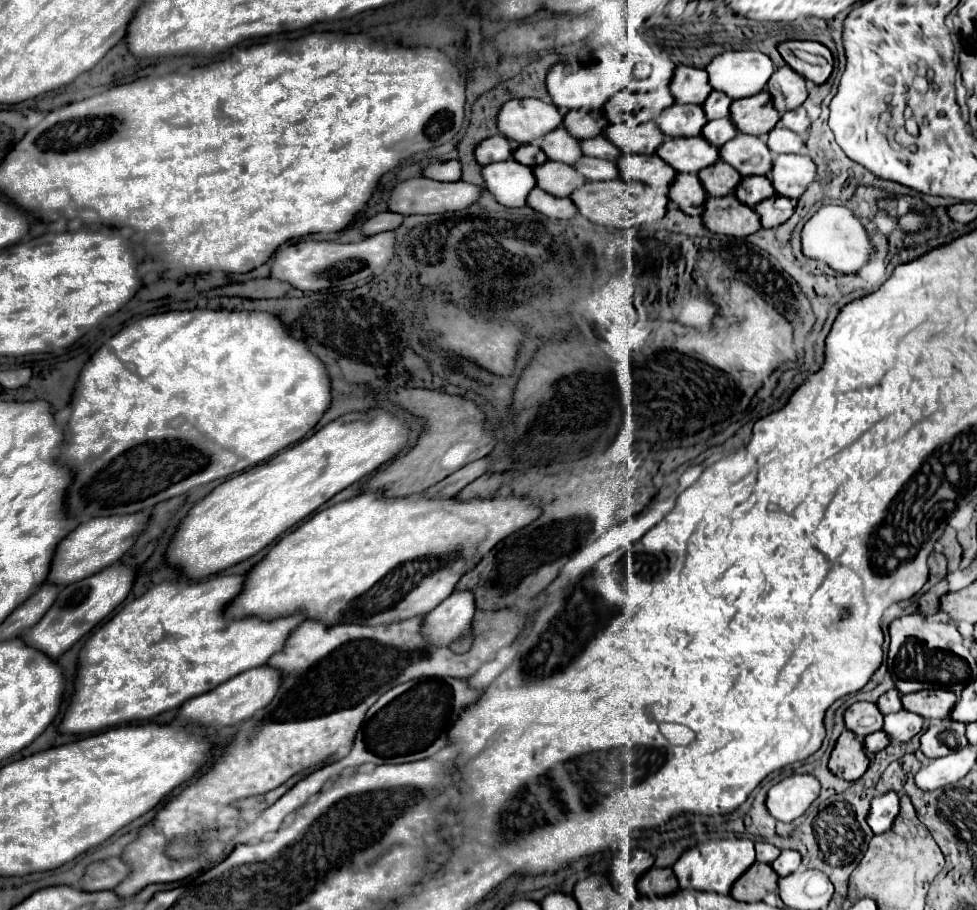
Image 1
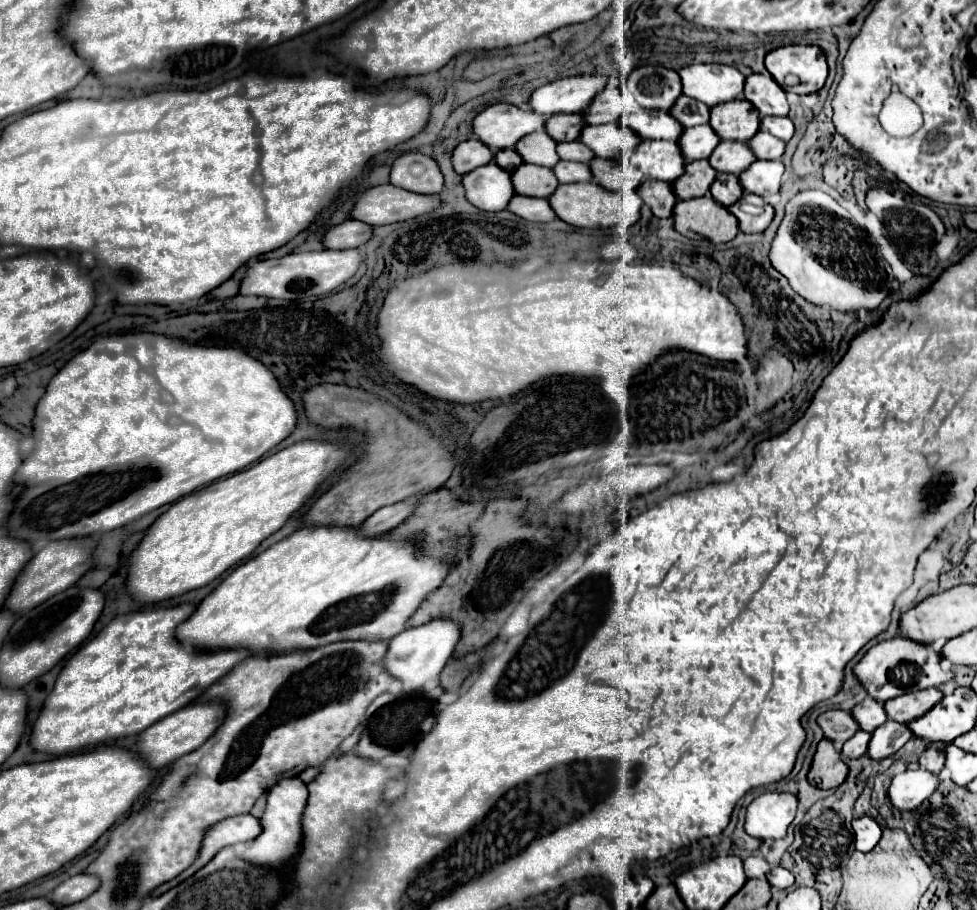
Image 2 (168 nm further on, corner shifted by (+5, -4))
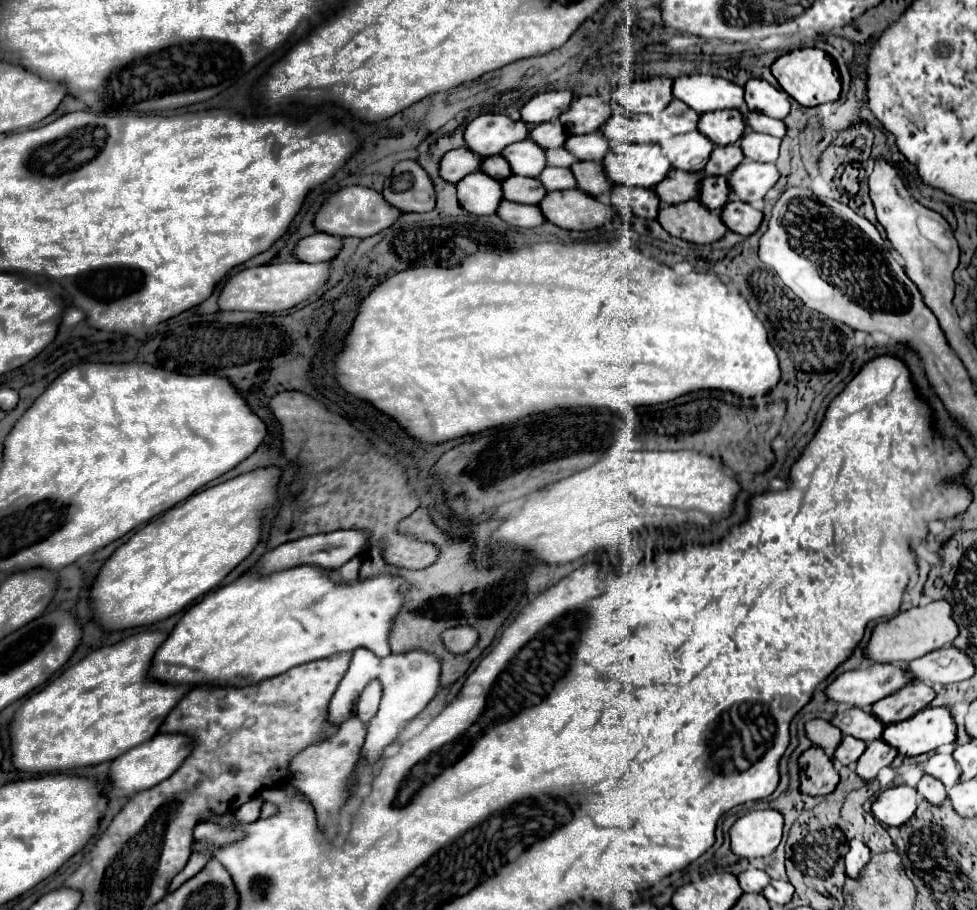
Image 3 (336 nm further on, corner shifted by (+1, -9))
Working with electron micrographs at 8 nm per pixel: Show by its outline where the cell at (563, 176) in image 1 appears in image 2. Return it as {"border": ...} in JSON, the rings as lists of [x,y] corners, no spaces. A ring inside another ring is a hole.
{"border":[[[521,165],[511,175],[513,187],[517,195],[529,195],[529,197],[549,197],[559,187],[559,181],[555,179],[553,169],[541,167],[541,165]]]}

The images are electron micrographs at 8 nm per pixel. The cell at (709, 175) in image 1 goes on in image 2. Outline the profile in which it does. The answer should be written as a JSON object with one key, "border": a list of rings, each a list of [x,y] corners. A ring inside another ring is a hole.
{"border":[[[707,159],[689,163],[689,171],[685,171],[685,175],[681,179],[677,179],[677,183],[675,183],[677,197],[695,199],[695,197],[707,195],[711,191],[711,185],[715,183],[717,175],[719,173],[709,165]]]}

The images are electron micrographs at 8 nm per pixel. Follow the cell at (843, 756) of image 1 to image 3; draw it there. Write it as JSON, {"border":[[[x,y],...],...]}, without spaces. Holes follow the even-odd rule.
{"border":[[[811,746],[799,756],[799,790],[807,796],[825,796],[833,792],[839,782],[839,774],[833,768],[831,758],[817,746]]]}

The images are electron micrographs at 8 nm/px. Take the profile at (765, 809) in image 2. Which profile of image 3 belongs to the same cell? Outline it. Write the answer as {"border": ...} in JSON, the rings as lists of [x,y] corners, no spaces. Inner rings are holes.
{"border":[[[753,810],[731,826],[731,850],[739,858],[763,858],[777,848],[781,834],[783,816],[777,810]]]}

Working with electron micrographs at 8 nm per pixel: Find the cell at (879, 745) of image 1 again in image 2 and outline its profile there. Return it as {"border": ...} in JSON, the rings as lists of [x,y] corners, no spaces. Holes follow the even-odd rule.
{"border":[[[859,731],[853,739],[849,739],[843,745],[843,757],[863,757],[863,755],[867,755],[869,741],[871,741],[871,733]]]}

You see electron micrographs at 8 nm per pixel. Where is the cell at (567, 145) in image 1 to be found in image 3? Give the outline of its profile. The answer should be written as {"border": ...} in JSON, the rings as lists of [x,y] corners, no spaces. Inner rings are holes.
{"border":[[[529,138],[511,144],[501,152],[501,156],[509,162],[511,172],[519,176],[529,176],[537,178],[541,172],[531,172],[531,170],[543,170],[545,168],[545,152],[537,148]]]}

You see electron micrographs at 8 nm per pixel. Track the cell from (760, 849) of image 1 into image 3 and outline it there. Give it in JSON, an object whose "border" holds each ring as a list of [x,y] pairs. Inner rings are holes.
{"border":[[[749,868],[749,870],[741,872],[737,876],[737,880],[739,880],[739,886],[743,892],[761,892],[771,882],[769,874],[765,870],[757,870],[757,868]]]}

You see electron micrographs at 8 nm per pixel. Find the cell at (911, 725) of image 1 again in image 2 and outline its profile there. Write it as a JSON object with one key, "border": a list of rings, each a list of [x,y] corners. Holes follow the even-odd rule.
{"border":[[[887,719],[881,727],[877,727],[877,731],[873,731],[873,737],[869,743],[869,755],[873,759],[885,759],[895,751],[899,751],[911,737],[913,733],[909,727],[905,727],[905,723]]]}

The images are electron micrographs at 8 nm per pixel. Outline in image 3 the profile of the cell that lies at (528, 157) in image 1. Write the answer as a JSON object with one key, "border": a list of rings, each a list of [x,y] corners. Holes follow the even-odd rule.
{"border":[[[489,156],[489,158],[481,160],[479,170],[481,170],[483,174],[499,180],[499,182],[511,176],[511,168],[509,168],[509,164],[507,164],[507,160],[505,160],[503,156]]]}

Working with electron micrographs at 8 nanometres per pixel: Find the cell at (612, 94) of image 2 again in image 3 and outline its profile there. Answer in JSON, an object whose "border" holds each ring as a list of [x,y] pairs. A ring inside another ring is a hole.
{"border":[[[583,96],[569,104],[569,108],[559,116],[567,134],[591,134],[613,114],[611,104],[599,96]]]}

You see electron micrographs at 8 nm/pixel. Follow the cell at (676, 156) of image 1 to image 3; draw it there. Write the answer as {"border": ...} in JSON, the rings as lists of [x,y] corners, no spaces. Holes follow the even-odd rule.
{"border":[[[613,144],[603,158],[605,174],[613,184],[653,188],[671,170],[659,144]]]}

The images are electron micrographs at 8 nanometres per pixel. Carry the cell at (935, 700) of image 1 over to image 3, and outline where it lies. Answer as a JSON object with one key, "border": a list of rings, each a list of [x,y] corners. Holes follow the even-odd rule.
{"border":[[[905,684],[901,690],[889,694],[887,698],[877,700],[871,706],[875,718],[883,724],[893,724],[897,720],[907,720],[917,714],[917,710],[925,708],[935,698],[935,692],[927,684]]]}

